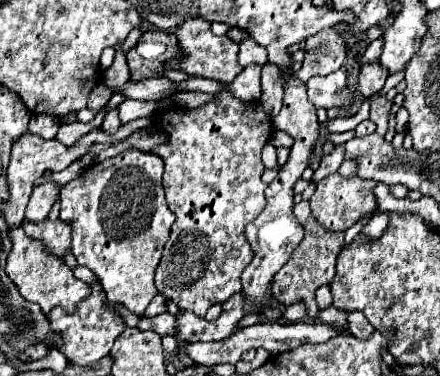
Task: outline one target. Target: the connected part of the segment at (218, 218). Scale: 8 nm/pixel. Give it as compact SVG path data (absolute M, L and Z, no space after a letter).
M229 92L215 94L215 102L209 102L197 110L171 108L161 114L161 126L169 134L169 142L155 148L153 152L165 160L163 188L171 212L177 216L171 226L171 238L165 244L163 258L155 272L155 286L165 296L171 298L179 308L191 310L197 316L205 316L209 306L215 302L225 302L233 294L241 292L239 276L243 268L251 262L253 252L245 238L245 226L265 206L265 184L261 174L265 170L261 162L261 148L271 136L271 118L263 112L261 104L241 102Z

